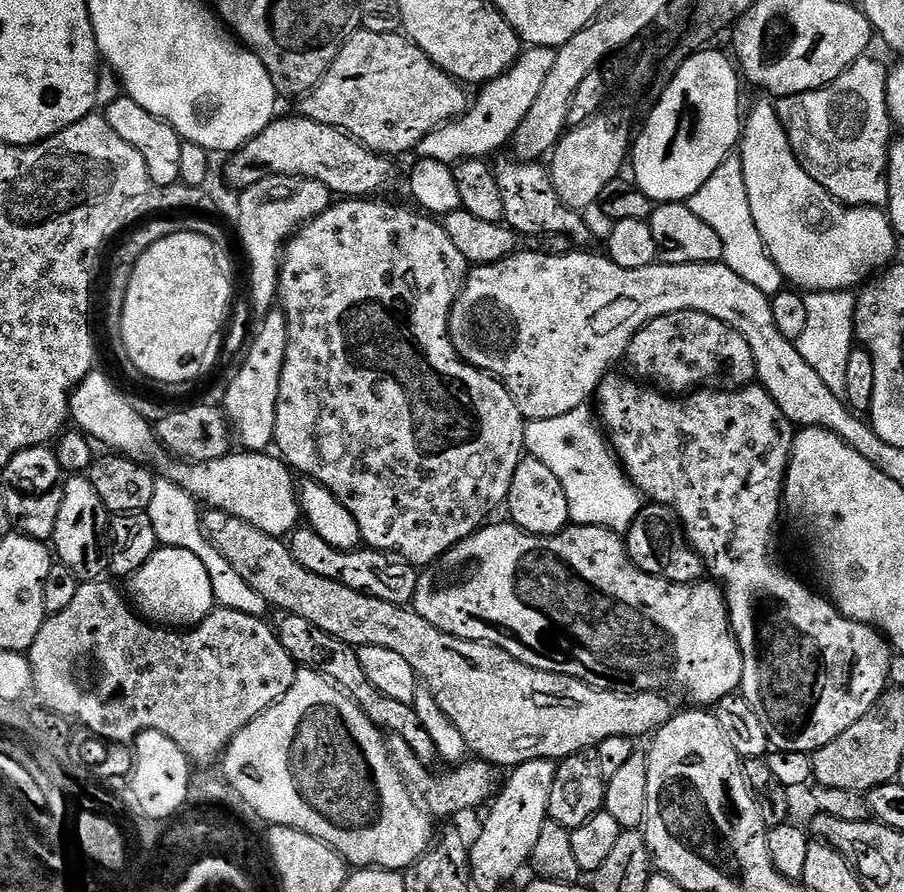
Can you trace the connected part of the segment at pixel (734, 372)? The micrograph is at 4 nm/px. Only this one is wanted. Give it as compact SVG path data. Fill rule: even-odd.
M671 312L662 318L654 318L645 328L639 328L628 344L626 364L633 368L631 371L637 377L659 386L668 394L691 393L719 381L716 380L719 376L729 380L732 386L747 386L756 380L754 354L746 338L742 338L738 330L726 326L726 322L718 322L718 318L710 318L710 314L701 312Z

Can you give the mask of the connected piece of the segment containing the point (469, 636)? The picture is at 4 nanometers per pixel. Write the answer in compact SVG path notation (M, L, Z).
M511 522L481 526L472 536L458 542L446 554L442 554L433 564L427 565L420 572L416 593L411 607L430 626L442 630L451 636L467 640L483 640L493 644L506 654L534 666L538 670L557 672L570 678L578 678L595 688L605 688L608 692L681 692L689 696L696 706L715 706L722 698L733 695L742 682L742 650L732 634L732 624L728 621L728 604L724 600L724 589L715 582L699 584L675 584L663 580L661 576L651 576L634 566L628 557L625 541L609 528L591 528L590 526L569 526L553 536L530 536Z

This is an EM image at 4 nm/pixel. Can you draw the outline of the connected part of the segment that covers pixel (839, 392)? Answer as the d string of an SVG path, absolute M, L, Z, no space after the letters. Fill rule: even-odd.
M851 291L808 292L806 302L806 330L794 343L802 358L835 396L845 397L848 360L856 340L856 296Z

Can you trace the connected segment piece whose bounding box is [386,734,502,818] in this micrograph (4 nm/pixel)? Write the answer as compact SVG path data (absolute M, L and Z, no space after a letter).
M389 735L386 743L389 752L392 754L392 761L396 763L396 768L399 769L405 781L410 785L411 791L422 801L423 807L433 817L456 816L459 812L470 811L471 808L482 807L481 809L483 809L495 797L501 787L501 773L496 765L488 764L485 760L468 758L448 770L445 776L431 776L428 773L431 771L417 760L414 750L410 750L410 746L406 746L406 742L402 742L400 736Z

